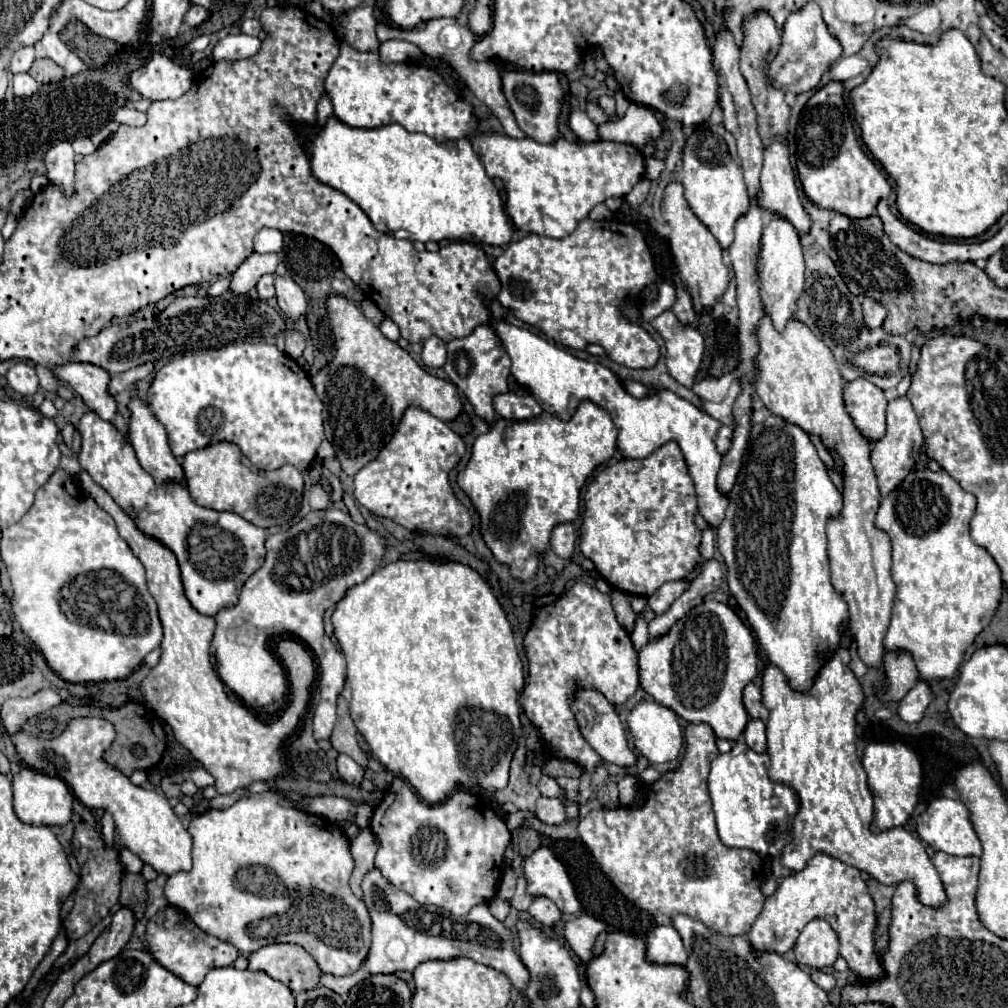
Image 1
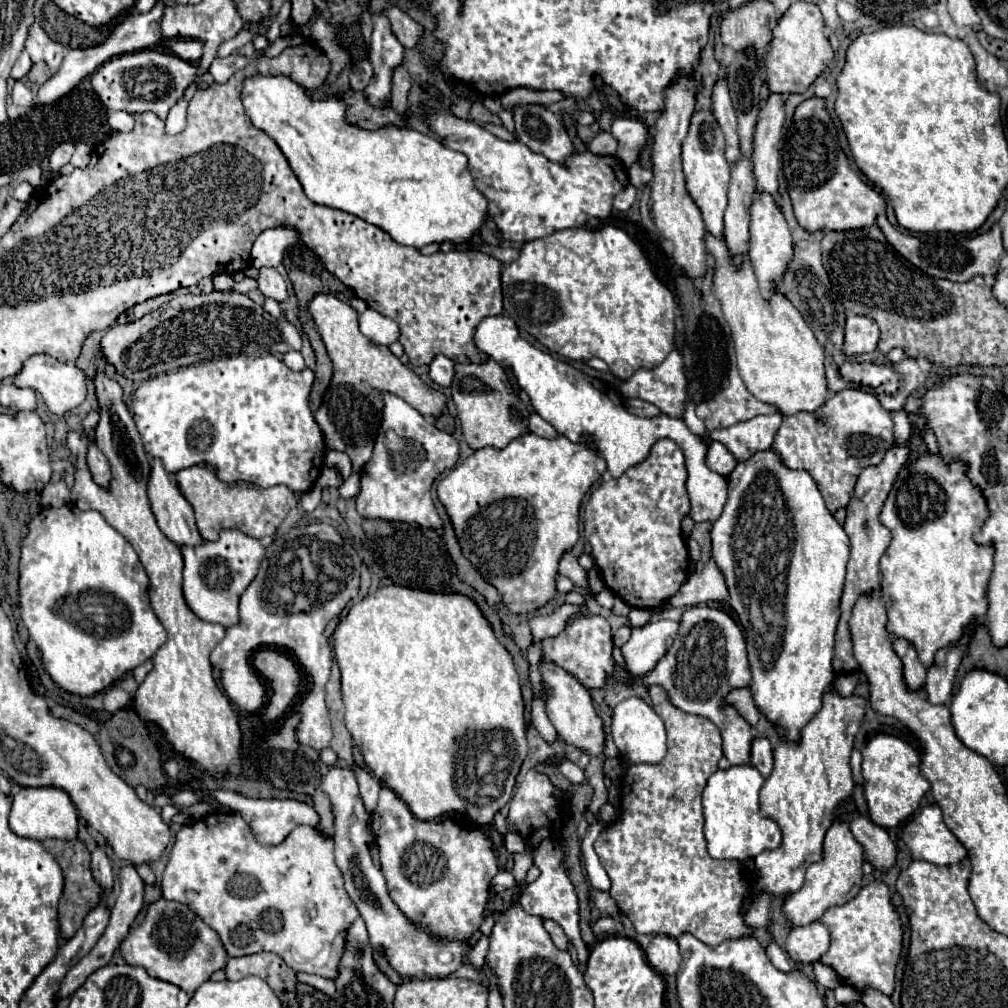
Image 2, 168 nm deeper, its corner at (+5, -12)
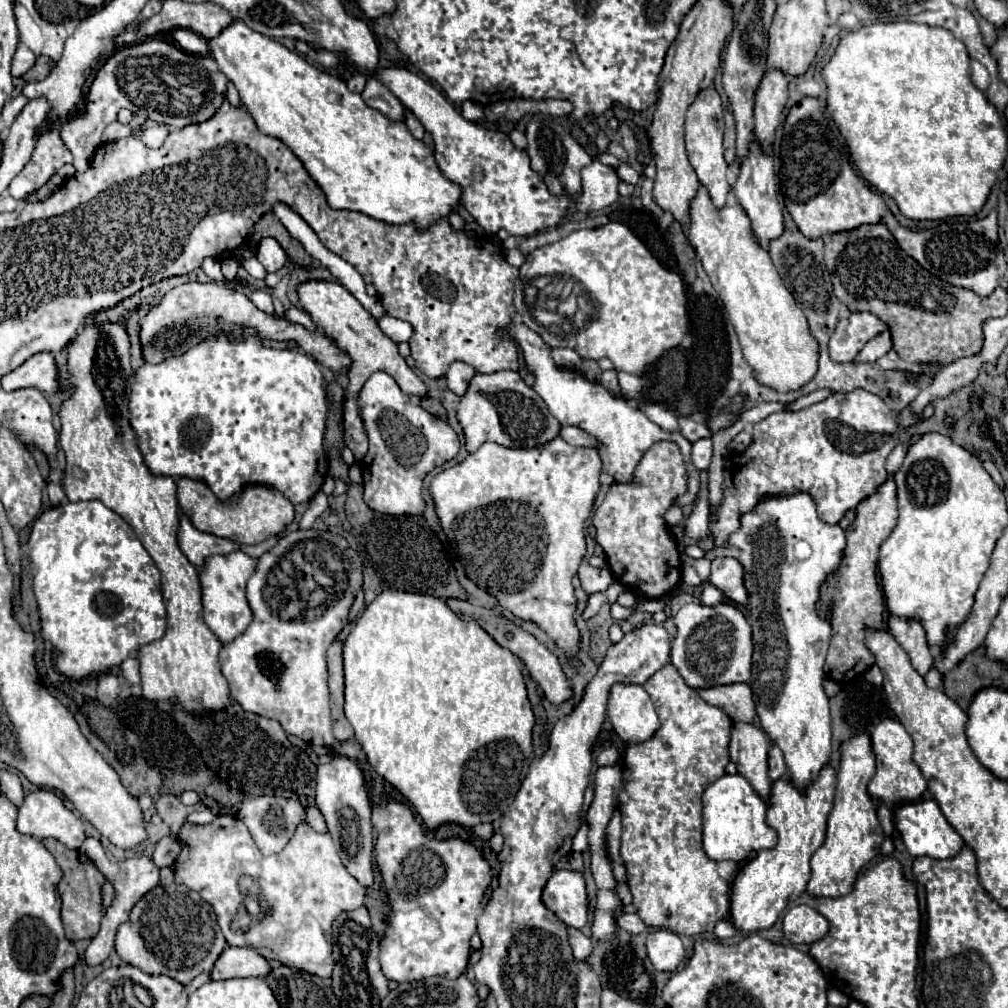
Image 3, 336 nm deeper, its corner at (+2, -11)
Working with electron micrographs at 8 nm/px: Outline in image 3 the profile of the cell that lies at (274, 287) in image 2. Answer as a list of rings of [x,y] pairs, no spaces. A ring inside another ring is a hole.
[[[264,237],[264,239],[260,239],[256,257],[258,257],[258,261],[266,267],[268,273],[278,271],[278,269],[286,263],[286,259],[288,259],[286,253],[284,253],[284,249],[282,249],[282,247],[278,245],[278,241],[272,239],[272,237]]]

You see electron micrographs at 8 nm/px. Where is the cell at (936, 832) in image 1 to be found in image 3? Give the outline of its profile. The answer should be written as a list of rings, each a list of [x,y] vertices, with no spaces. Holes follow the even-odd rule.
[[[934,799],[898,805],[894,809],[894,825],[900,831],[906,849],[914,857],[928,855],[932,859],[948,859],[948,857],[954,857],[964,847],[964,839],[946,821],[946,817],[942,815],[942,811],[940,811],[940,807],[938,807],[938,803]]]

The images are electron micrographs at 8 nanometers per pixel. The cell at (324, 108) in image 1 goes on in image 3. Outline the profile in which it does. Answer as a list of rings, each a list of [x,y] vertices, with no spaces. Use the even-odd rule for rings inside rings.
[[[406,111],[406,127],[410,129],[410,133],[416,137],[416,139],[424,139],[424,127],[422,127],[422,123],[410,113],[410,111]]]

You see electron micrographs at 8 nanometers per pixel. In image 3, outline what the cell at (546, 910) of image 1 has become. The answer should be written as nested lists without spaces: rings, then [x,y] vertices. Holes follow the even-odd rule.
[[[574,927],[568,929],[568,939],[570,939],[570,947],[574,951],[574,957],[578,961],[586,961],[588,955],[592,953],[592,941],[582,931],[578,931]]]

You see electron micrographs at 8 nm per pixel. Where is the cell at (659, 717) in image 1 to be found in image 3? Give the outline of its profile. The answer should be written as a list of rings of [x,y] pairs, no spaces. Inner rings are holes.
[[[616,683],[608,697],[608,717],[622,741],[642,743],[660,727],[656,709],[642,685]]]

